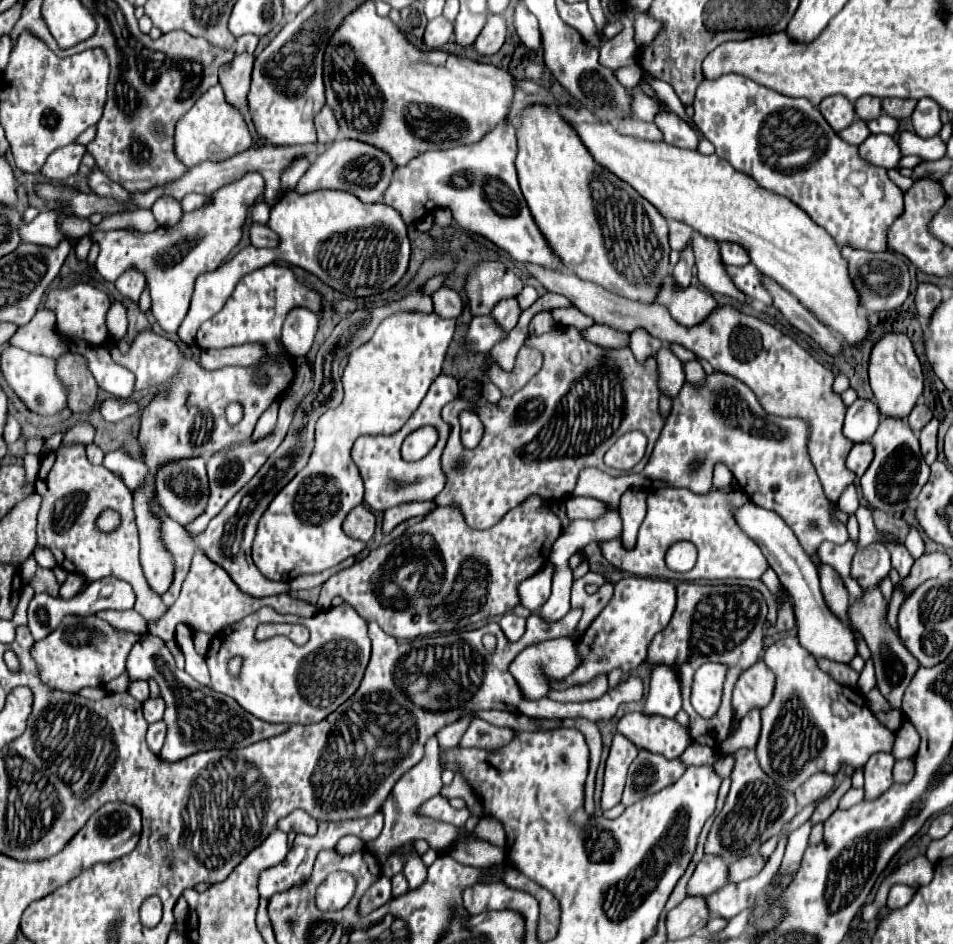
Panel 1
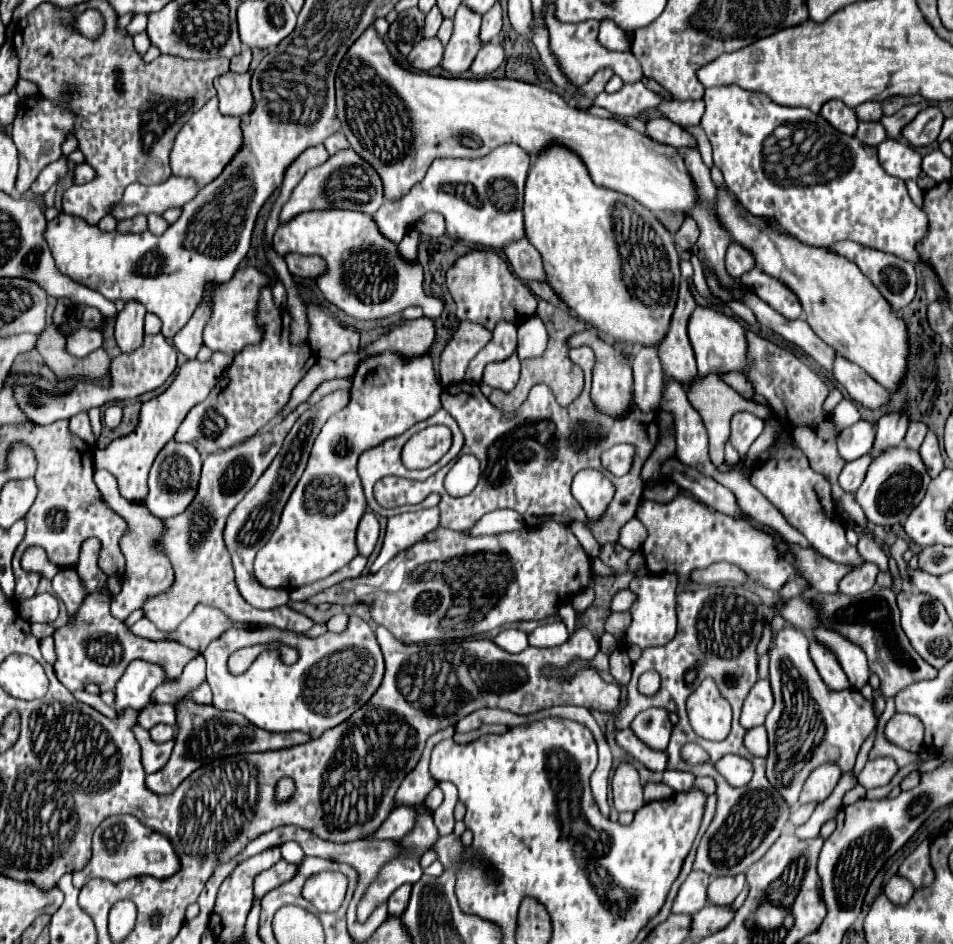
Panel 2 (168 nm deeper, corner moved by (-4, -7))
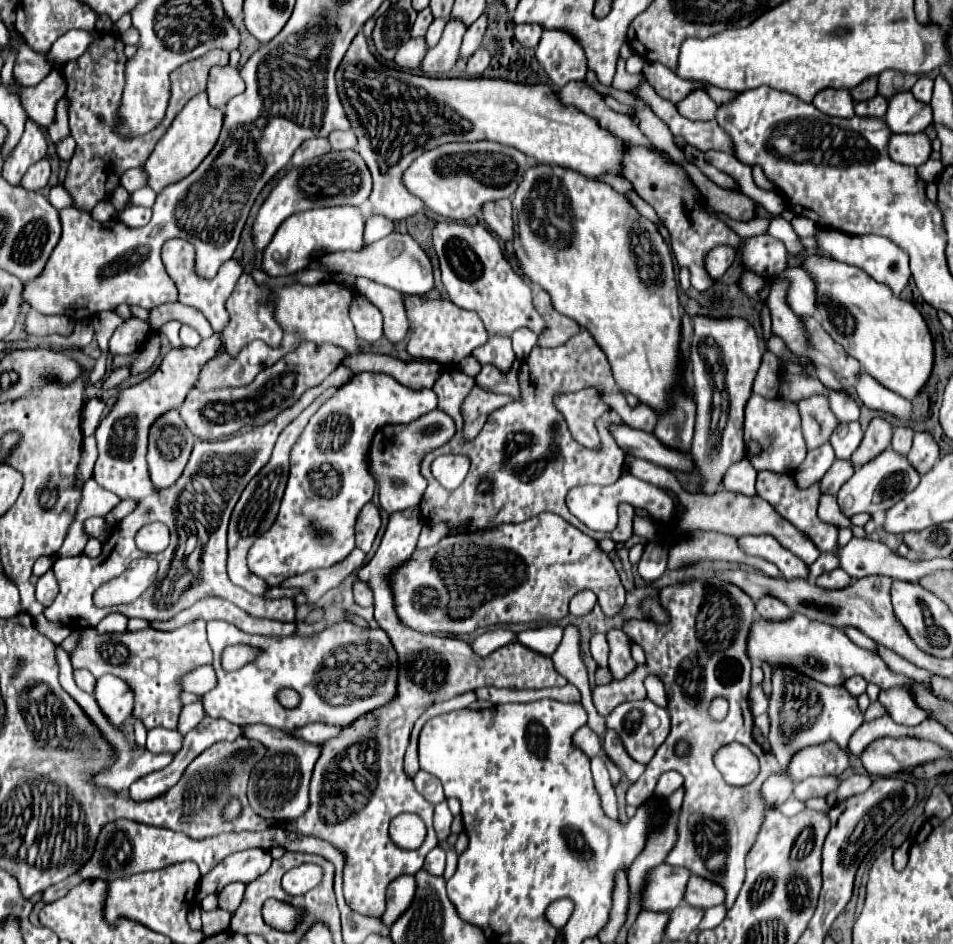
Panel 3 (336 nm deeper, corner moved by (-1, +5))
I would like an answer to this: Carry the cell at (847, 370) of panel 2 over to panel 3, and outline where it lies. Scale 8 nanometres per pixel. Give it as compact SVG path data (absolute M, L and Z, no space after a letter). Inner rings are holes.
M861 372L859 378L855 380L855 392L857 392L859 400L871 410L887 412L887 414L891 414L903 422L911 420L911 416L913 416L913 406L909 400L887 390L879 382L873 382L873 378L865 372Z

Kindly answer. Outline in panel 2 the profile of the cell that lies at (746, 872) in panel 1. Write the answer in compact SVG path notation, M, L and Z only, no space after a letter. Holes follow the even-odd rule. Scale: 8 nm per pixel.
M746 874L714 878L708 886L708 900L714 904L732 904L742 892L742 886L746 886Z

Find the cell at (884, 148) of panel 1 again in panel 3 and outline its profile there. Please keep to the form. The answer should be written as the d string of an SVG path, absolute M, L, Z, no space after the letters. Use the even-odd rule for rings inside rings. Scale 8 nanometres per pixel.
M925 132L893 134L889 142L889 154L895 162L921 166L931 158L931 138Z

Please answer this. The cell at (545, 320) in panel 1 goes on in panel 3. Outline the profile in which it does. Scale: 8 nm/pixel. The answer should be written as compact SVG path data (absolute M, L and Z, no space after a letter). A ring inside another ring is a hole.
M527 328L515 330L515 332L511 334L511 340L513 340L513 350L515 350L519 362L523 362L523 360L531 354L533 346L537 344L537 336L535 336L531 330L527 330Z

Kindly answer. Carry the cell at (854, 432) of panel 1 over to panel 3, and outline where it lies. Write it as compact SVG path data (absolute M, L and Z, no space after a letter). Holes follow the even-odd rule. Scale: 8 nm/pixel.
M849 422L849 424L841 424L833 436L831 436L831 446L835 450L835 456L839 460L849 460L851 454L857 450L857 446L861 444L863 438L863 430L859 426L859 422Z

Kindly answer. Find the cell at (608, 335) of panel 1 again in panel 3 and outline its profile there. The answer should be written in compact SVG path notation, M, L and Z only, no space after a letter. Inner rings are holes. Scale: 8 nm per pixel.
M593 388L579 390L575 394L555 394L553 404L563 414L571 436L589 448L599 446L599 434L595 421L607 412L607 406L601 402L601 392Z

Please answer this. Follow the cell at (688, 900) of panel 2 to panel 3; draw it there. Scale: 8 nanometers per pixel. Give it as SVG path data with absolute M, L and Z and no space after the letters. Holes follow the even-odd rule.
M669 864L651 868L641 890L641 908L651 912L671 912L683 902L689 876L689 870L673 868Z

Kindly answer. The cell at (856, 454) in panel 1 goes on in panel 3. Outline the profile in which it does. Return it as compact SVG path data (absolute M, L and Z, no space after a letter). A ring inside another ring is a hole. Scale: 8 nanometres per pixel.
M835 460L833 466L819 480L821 494L837 494L837 490L851 478L853 464L849 460Z

